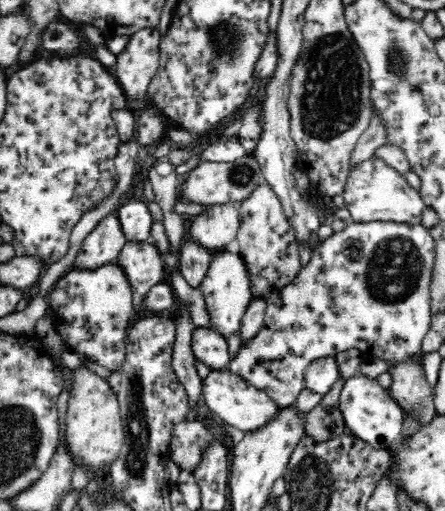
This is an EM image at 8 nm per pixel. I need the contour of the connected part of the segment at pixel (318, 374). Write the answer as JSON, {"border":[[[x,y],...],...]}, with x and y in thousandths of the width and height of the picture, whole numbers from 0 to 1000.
{"border":[[[751,699],[710,703],[685,720],[685,759],[724,775],[733,773],[746,753],[764,740],[760,710]]]}

